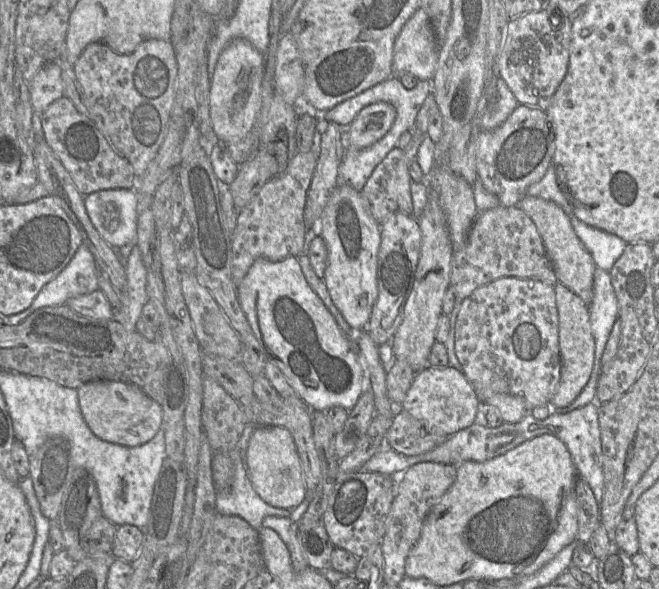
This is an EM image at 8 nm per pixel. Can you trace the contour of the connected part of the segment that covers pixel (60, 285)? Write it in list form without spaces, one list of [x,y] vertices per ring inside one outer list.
[[[82,242],[67,266],[40,290],[32,304],[20,313],[4,317],[4,323],[18,325],[39,308],[66,304],[69,299],[98,288],[96,261]]]

